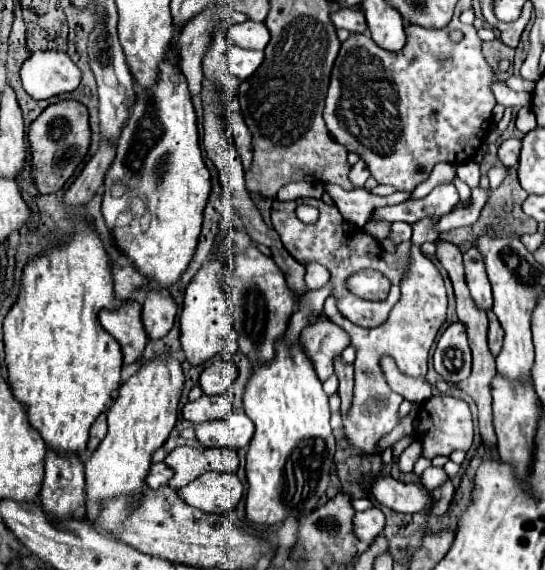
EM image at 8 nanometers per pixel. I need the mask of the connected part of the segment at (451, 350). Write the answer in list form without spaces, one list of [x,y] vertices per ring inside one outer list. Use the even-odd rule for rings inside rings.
[[[452,323],[438,339],[434,351],[434,369],[450,385],[460,383],[470,375],[472,355],[462,323]]]

